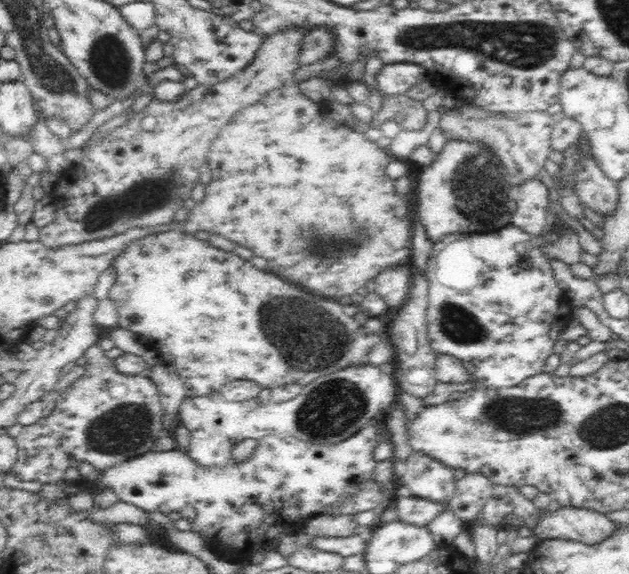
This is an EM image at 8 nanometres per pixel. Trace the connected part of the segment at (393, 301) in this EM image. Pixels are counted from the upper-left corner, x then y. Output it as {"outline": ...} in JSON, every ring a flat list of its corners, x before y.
{"outline":[[409,264,393,265,373,279,370,287,384,299,389,308,398,309,407,300,407,290,413,275,409,270]]}

